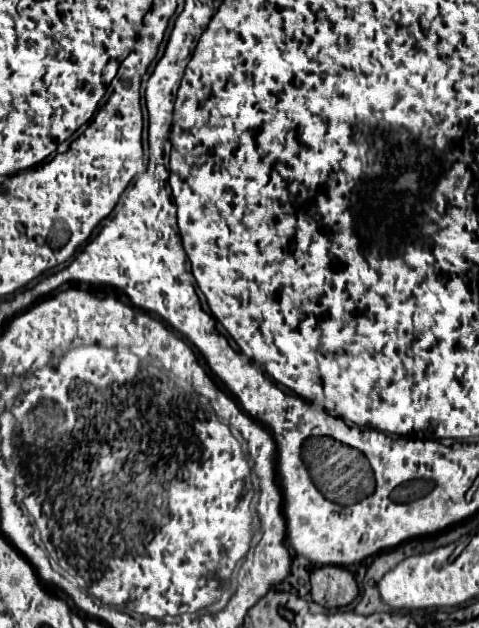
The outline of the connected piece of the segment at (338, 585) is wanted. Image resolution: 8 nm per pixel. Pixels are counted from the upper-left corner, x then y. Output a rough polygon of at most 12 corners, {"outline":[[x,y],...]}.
{"outline":[[316,568],[310,596],[324,608],[342,608],[358,596],[350,570]]}

